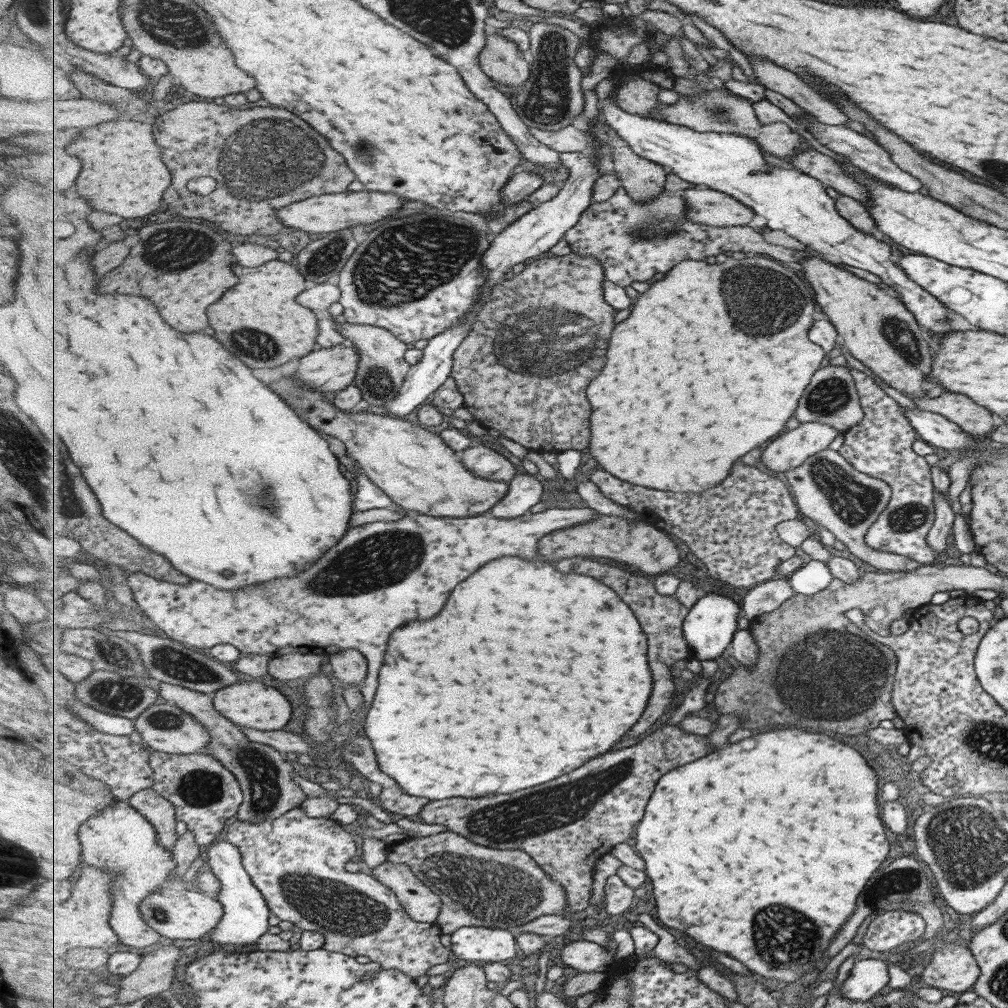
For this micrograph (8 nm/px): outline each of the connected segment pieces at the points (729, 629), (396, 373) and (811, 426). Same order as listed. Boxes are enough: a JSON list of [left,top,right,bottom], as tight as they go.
[[684,592,739,662],[336,319,412,407],[762,422,838,476]]

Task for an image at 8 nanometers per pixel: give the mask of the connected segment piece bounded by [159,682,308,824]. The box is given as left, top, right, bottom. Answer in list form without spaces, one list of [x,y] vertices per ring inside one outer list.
[[[160,682],[160,696],[166,701],[174,702],[185,712],[192,714],[211,735],[211,742],[205,752],[219,759],[242,783],[245,794],[243,805],[236,820],[261,824],[265,820],[281,818],[295,808],[302,807],[308,799],[301,786],[293,781],[293,764],[289,764],[284,753],[267,743],[252,741],[248,734],[231,719],[225,718],[214,705],[214,693],[199,692],[170,682]]]

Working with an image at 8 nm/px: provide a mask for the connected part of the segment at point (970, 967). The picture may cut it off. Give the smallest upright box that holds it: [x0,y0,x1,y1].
[921,942,980,995]

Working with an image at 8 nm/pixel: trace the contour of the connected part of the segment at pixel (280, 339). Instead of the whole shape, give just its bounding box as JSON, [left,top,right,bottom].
[209,259,320,368]

